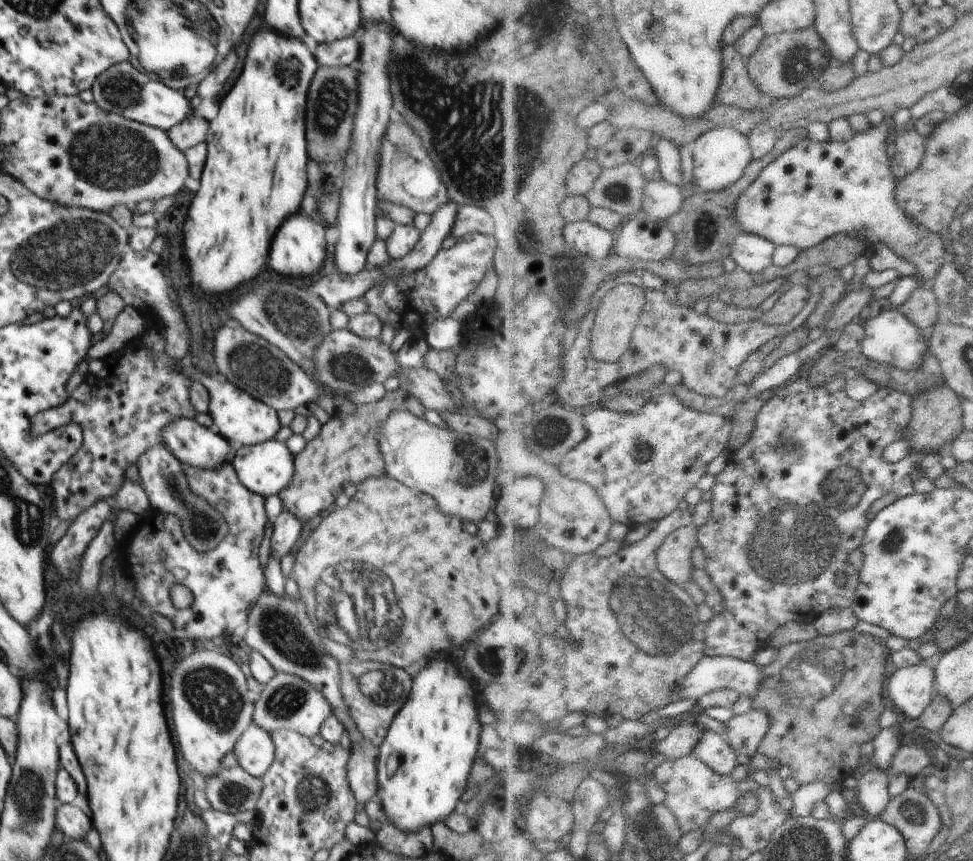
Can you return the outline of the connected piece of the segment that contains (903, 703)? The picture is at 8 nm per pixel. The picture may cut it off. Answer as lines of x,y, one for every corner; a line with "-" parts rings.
925,660
920,666
900,668
890,679
889,696
906,716
920,721
937,696
937,670

